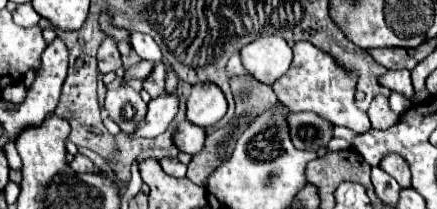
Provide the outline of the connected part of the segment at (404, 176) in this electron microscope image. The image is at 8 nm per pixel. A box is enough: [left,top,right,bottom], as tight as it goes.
[380,154,410,188]

